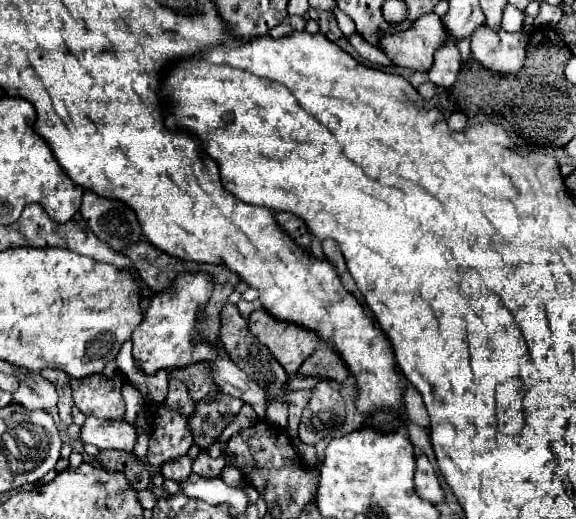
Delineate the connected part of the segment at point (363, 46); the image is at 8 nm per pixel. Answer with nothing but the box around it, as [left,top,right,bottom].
[348,32,395,66]

